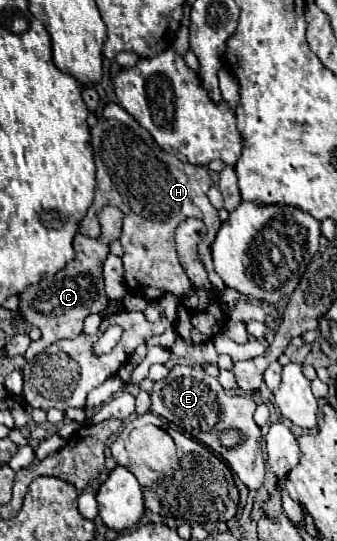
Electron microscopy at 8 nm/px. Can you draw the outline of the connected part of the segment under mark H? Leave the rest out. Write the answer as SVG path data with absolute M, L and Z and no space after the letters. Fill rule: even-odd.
M108 104L92 128L92 148L96 158L96 196L88 208L84 220L79 224L79 232L96 238L100 225L96 214L104 204L118 206L124 212L124 280L130 294L140 294L146 300L158 300L162 294L172 292L176 296L190 292L190 280L178 264L174 248L174 230L176 226L194 216L204 220L208 234L200 244L200 258L206 266L208 278L214 288L224 288L224 282L214 270L212 264L212 242L220 230L218 210L212 208L206 198L208 188L212 186L212 176L206 166L194 166L178 160L174 154L164 152L150 132L142 128L134 116L130 116L122 106ZM130 238L130 240L128 240ZM140 244L140 246L136 246Z

